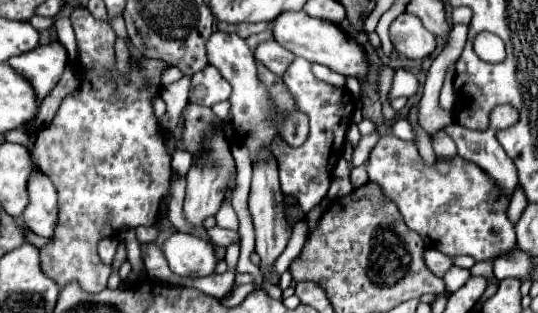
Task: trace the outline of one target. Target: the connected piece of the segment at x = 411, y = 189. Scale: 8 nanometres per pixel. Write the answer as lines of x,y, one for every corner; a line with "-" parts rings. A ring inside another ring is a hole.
390,135
376,143
366,171
368,179
380,183
398,205
406,225
424,239
428,249
438,249
448,257
470,255
476,261
488,261
516,247
514,223
508,219
510,197
476,163
454,155
452,159
436,157
436,163
428,165
414,141

